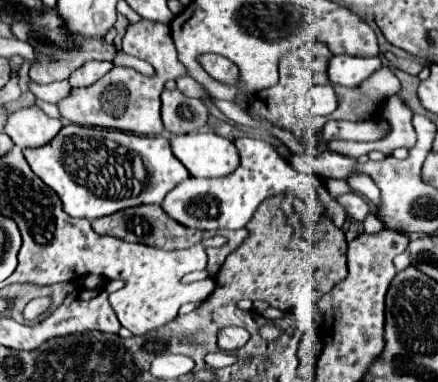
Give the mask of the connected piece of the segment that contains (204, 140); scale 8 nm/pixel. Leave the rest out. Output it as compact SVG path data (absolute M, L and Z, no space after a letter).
M192 131L192 133L170 133L177 134L172 135L168 141L170 141L170 147L176 155L176 159L194 175L194 177L224 177L226 173L232 173L236 167L238 167L238 153L232 145L230 139L224 139L216 133L198 133L198 131Z

